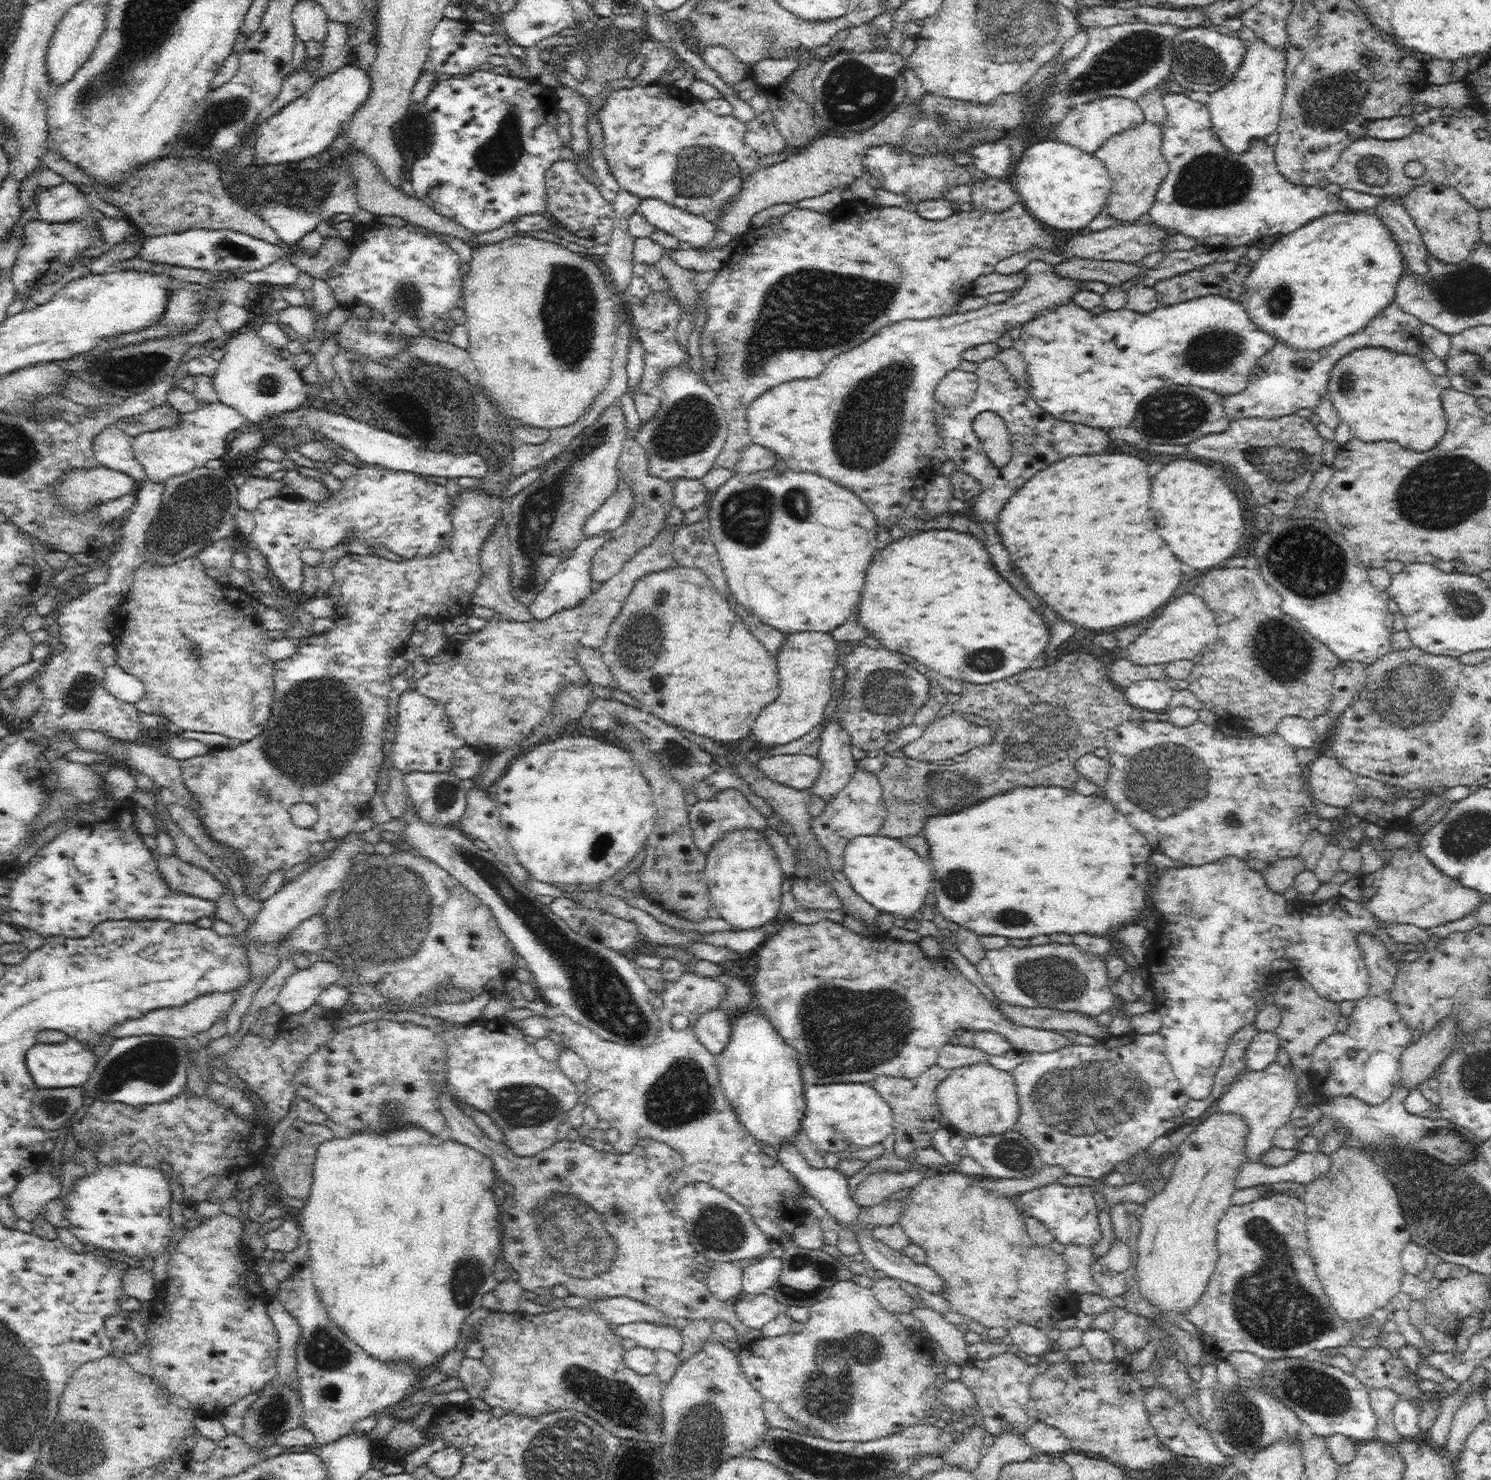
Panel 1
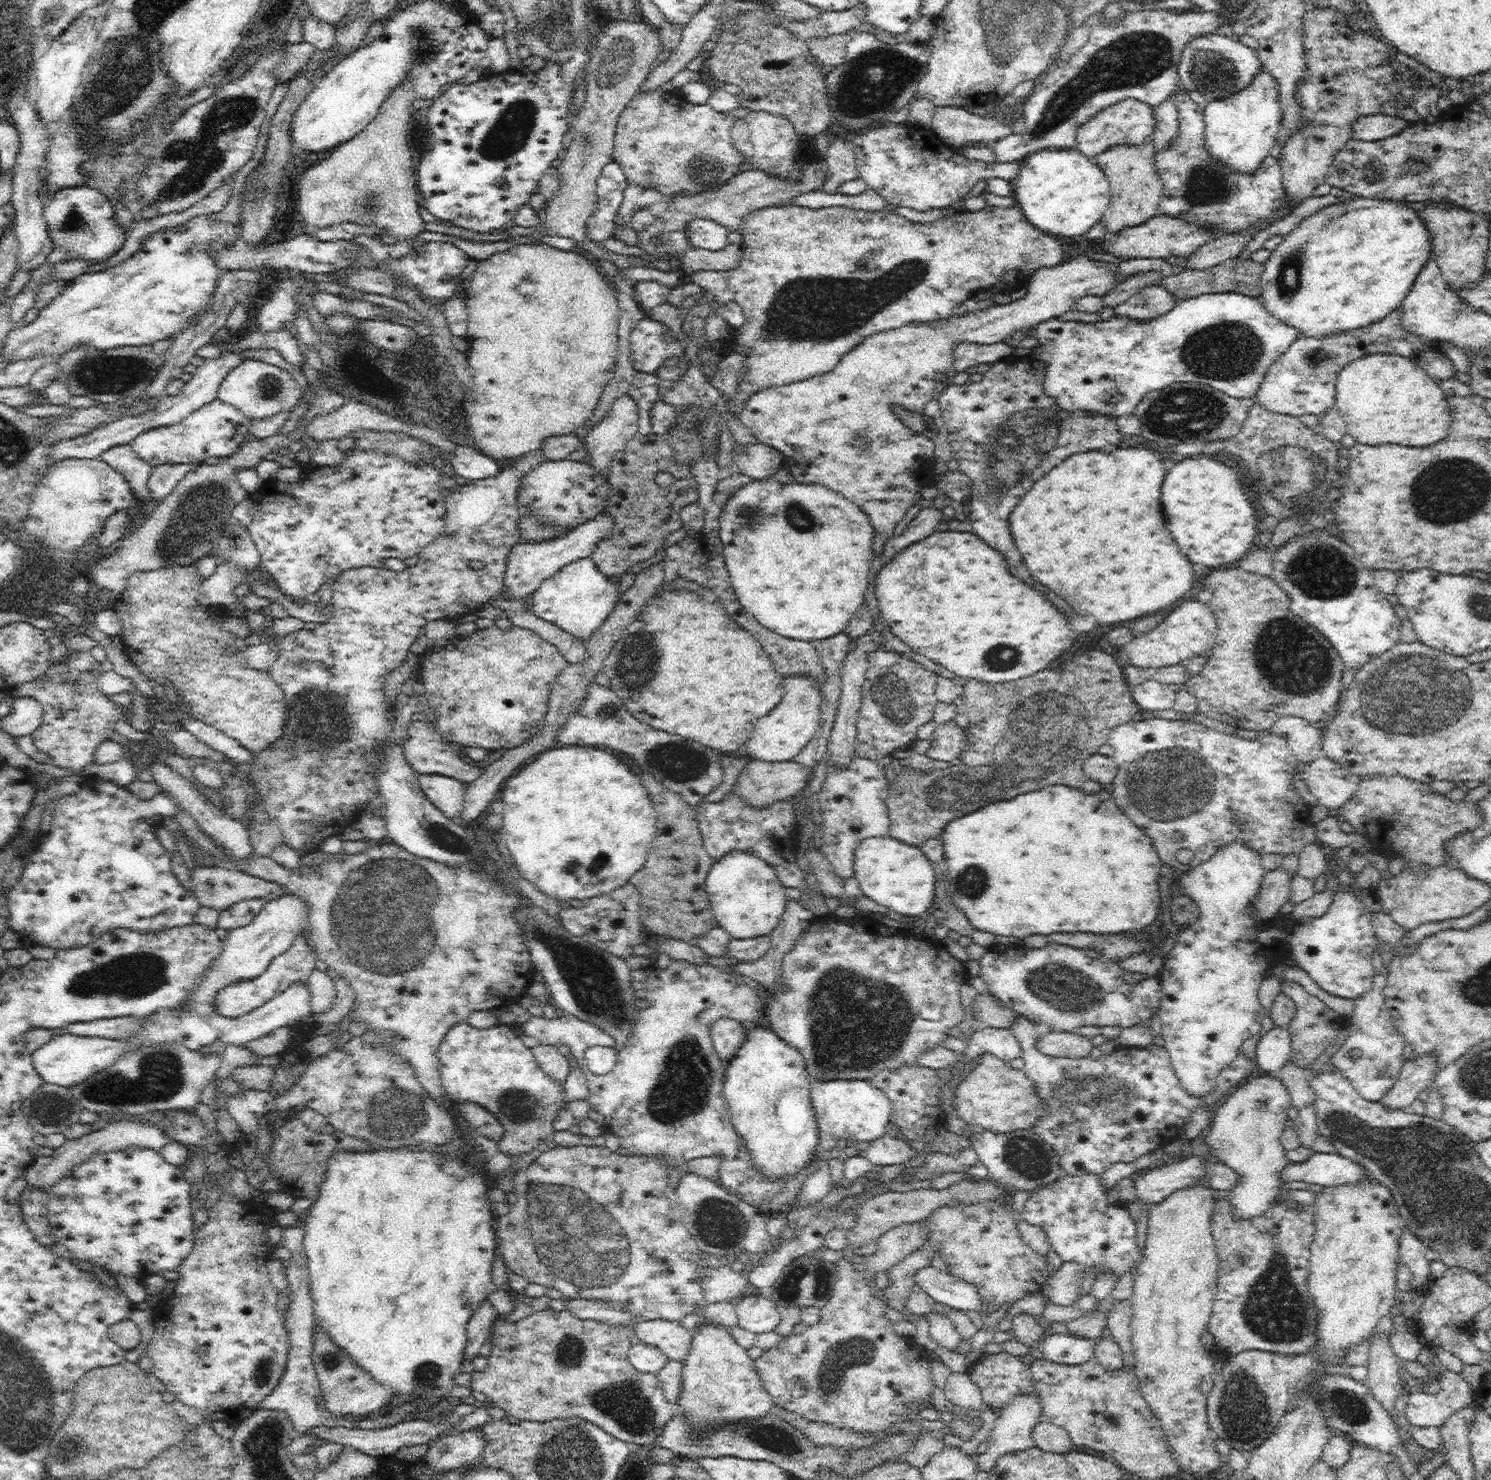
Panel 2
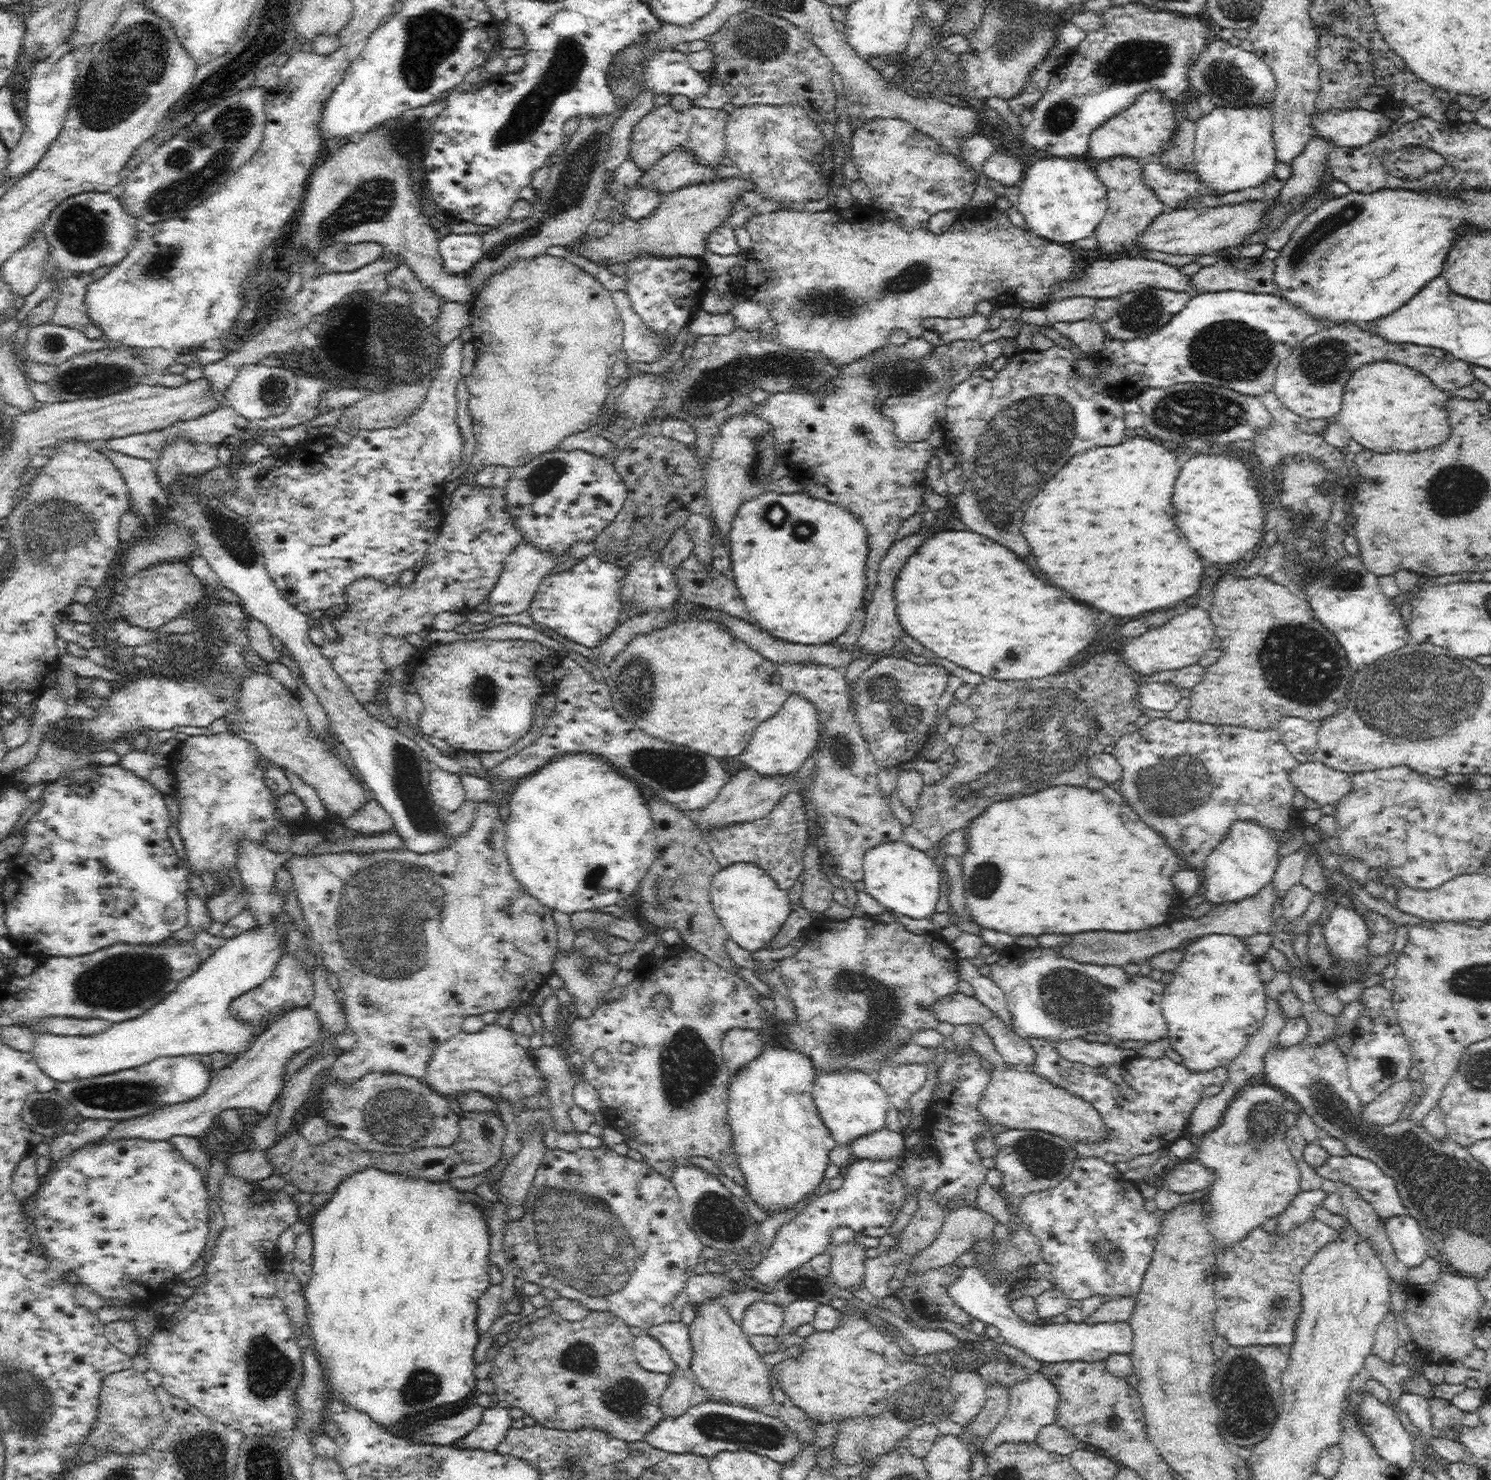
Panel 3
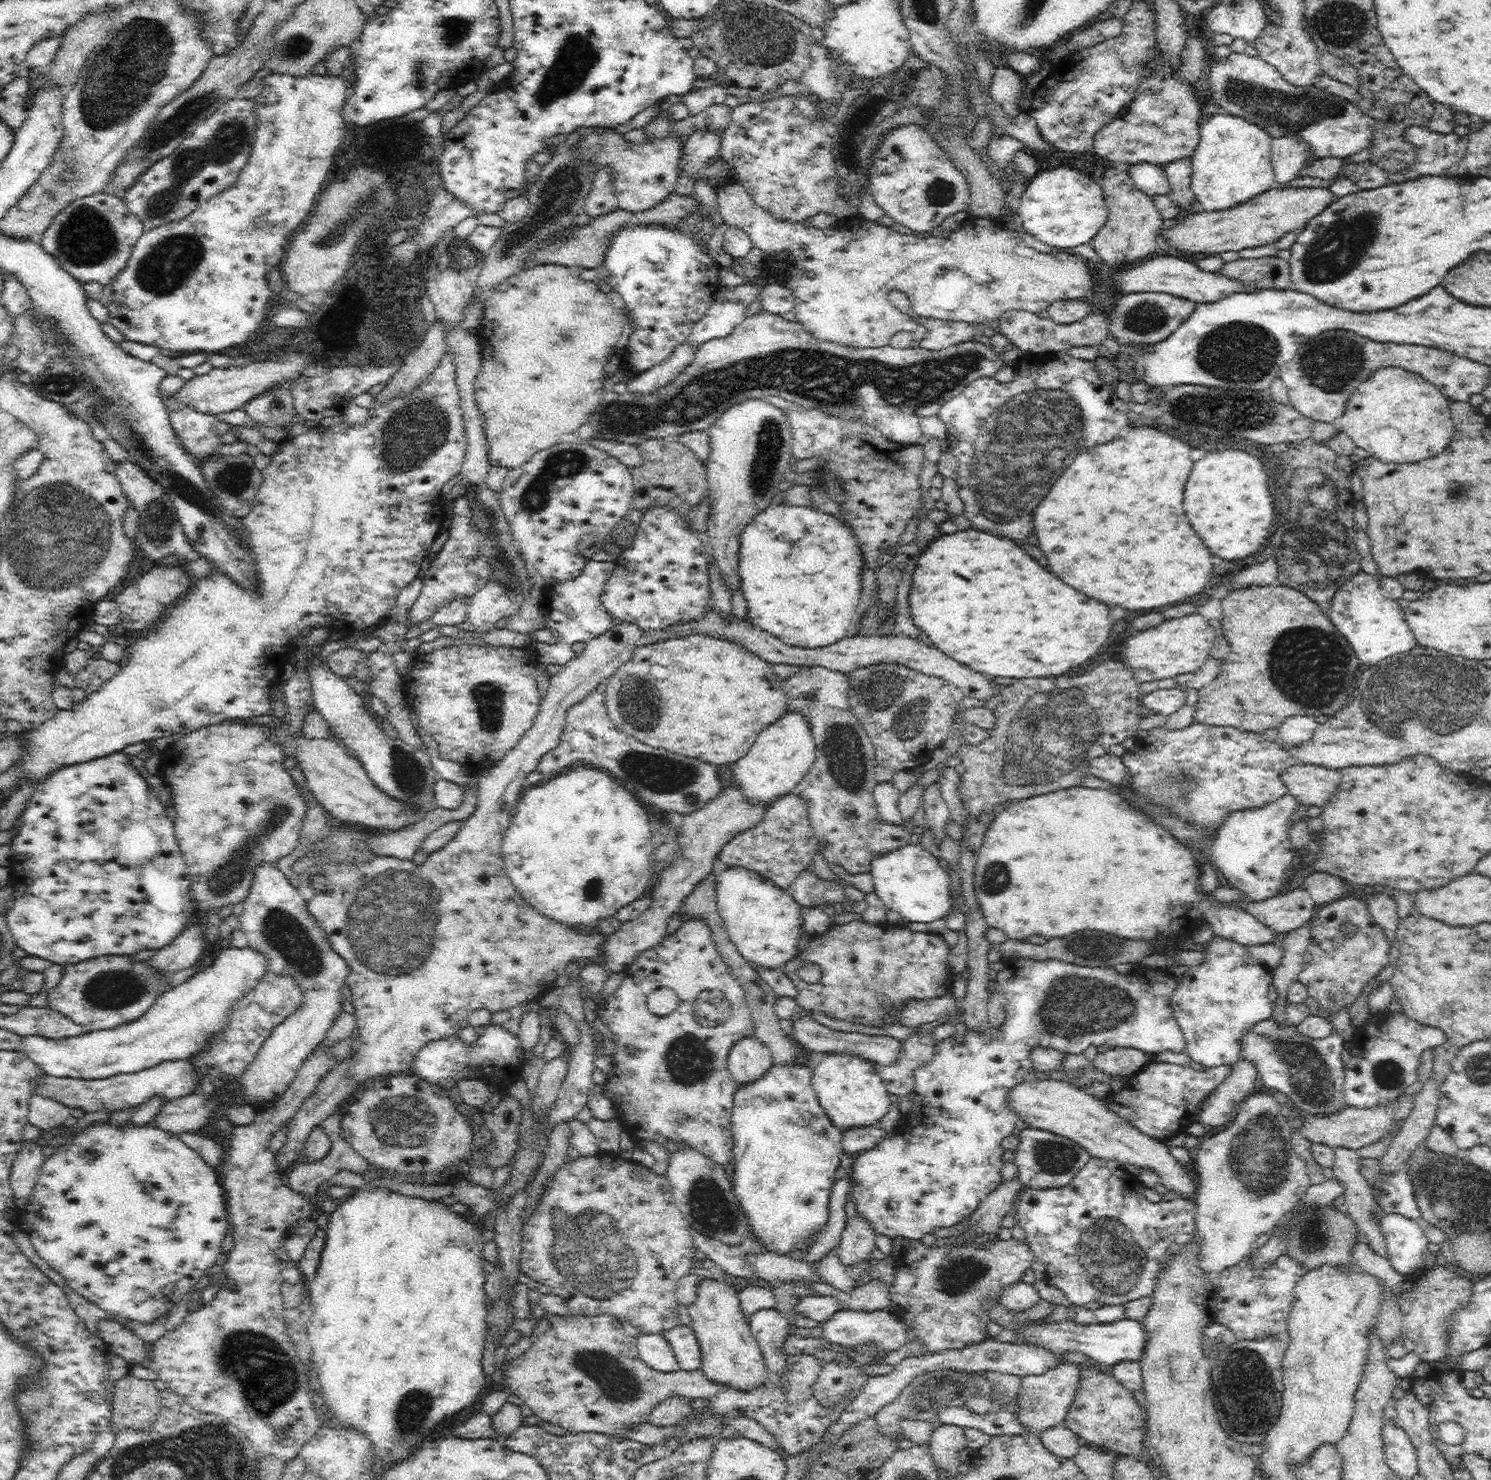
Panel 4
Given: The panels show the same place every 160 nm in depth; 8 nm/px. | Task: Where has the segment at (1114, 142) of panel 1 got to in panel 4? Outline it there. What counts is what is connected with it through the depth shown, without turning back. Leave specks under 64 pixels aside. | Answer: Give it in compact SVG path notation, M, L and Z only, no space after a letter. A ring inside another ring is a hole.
M1124 166L1121 170L1119 167L1110 167L1104 176L1102 176L1103 193L1106 196L1106 206L1108 209L1108 216L1102 230L1094 235L1090 244L1093 246L1098 254L1099 260L1104 260L1109 266L1113 267L1120 264L1132 264L1132 262L1140 261L1141 259L1153 254L1159 243L1156 240L1160 228L1164 224L1164 218L1160 210L1157 209L1155 200L1152 196L1148 196L1142 192L1134 183L1133 178L1130 176L1129 169Z

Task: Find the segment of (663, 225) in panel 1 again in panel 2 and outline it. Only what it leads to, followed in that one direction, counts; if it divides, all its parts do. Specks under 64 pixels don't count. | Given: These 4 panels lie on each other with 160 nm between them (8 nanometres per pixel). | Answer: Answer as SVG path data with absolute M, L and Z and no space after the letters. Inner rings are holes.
M692 218L684 224L684 237L689 246L720 250L728 243L728 229L708 218Z

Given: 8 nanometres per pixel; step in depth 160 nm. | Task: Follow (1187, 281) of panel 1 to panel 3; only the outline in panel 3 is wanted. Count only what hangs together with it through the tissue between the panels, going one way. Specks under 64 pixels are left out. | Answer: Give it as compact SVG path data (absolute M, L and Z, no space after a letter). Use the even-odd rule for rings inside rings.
M1258 256L1256 258L1224 257L1215 264L1201 265L1192 276L1188 277L1188 290L1198 293L1220 292L1222 290L1242 290L1256 294L1275 294L1272 272L1274 261Z

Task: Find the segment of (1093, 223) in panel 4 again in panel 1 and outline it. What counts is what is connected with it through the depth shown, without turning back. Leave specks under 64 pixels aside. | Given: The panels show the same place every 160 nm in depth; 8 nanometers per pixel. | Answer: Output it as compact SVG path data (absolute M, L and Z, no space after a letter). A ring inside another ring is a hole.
M1050 136L1028 146L1022 152L1014 174L1018 194L1028 211L1044 225L1062 229L1080 229L1086 227L1092 218L1104 208L1106 198L1112 189L1112 177L1106 165L1094 153L1080 150L1069 142L1057 140Z

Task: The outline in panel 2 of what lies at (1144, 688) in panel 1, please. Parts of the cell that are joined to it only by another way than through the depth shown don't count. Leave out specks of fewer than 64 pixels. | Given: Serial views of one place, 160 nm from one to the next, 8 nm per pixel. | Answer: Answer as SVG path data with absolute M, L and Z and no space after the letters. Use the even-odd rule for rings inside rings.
M1154 679L1130 688L1132 700L1143 709L1152 711L1173 708L1175 694L1173 685L1167 685Z

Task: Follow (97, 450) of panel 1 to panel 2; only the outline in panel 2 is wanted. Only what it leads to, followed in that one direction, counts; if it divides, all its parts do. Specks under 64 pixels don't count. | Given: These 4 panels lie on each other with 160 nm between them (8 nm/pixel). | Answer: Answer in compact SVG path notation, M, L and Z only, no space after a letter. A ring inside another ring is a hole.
M129 443L112 446L104 450L98 458L110 465L116 472L123 474L131 484L136 498L144 499L151 466L137 457Z

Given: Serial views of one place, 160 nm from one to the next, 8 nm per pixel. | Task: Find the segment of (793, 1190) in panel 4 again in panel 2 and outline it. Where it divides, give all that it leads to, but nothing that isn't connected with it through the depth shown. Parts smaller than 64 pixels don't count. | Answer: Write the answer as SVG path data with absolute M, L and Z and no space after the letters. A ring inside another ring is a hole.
M756 1026L745 1030L738 1050L724 1066L722 1092L727 1100L731 1121L746 1141L753 1160L770 1178L782 1176L791 1180L795 1173L809 1163L816 1152L816 1119L809 1097L809 1085L802 1053L782 1040L772 1029Z

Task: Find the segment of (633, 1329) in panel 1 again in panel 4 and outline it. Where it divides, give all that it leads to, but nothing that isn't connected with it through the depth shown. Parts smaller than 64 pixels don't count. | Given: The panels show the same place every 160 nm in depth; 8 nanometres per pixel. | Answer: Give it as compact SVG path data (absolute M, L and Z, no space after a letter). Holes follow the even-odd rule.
M678 1324L670 1330L664 1330L661 1334L670 1345L679 1370L684 1372L699 1370L701 1364L700 1350L689 1324Z

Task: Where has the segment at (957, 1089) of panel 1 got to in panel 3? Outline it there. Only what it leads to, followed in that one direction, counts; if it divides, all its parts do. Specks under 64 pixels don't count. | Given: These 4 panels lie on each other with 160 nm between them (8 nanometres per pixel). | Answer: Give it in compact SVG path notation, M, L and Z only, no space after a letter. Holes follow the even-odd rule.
M980 1025L974 1026L971 1044L980 1059L987 1060L990 1064L988 1084L984 1086L974 1104L978 1115L986 1119L986 1122L991 1125L1002 1124L1009 1129L1034 1129L1076 1140L1098 1140L1104 1134L1100 1125L1100 1115L1092 1105L1056 1087L1034 1071L1020 1072L1014 1064L1008 1064L998 1054L994 1043L982 1031Z

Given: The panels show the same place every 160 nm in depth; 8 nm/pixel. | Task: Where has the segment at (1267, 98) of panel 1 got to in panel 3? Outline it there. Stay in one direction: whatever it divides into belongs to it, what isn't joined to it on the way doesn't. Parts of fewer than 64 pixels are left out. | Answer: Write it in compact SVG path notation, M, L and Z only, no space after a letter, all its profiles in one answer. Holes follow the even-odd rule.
M1265 100L1244 106L1215 106L1197 122L1195 168L1202 179L1219 192L1260 185L1274 170L1275 150L1273 109L1272 104Z

